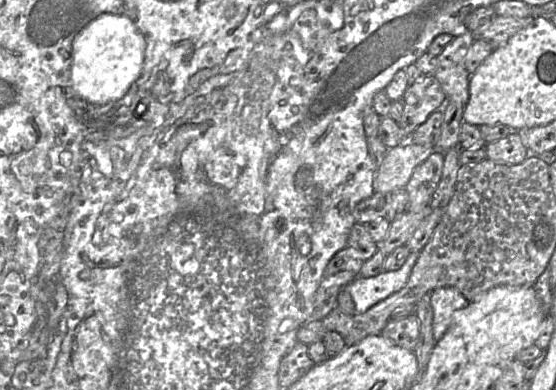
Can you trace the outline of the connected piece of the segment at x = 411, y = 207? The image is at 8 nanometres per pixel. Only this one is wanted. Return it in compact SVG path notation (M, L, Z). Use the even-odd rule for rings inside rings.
M433 152L414 169L405 187L408 194L406 211L419 212L430 203L441 178L443 157L444 154Z

